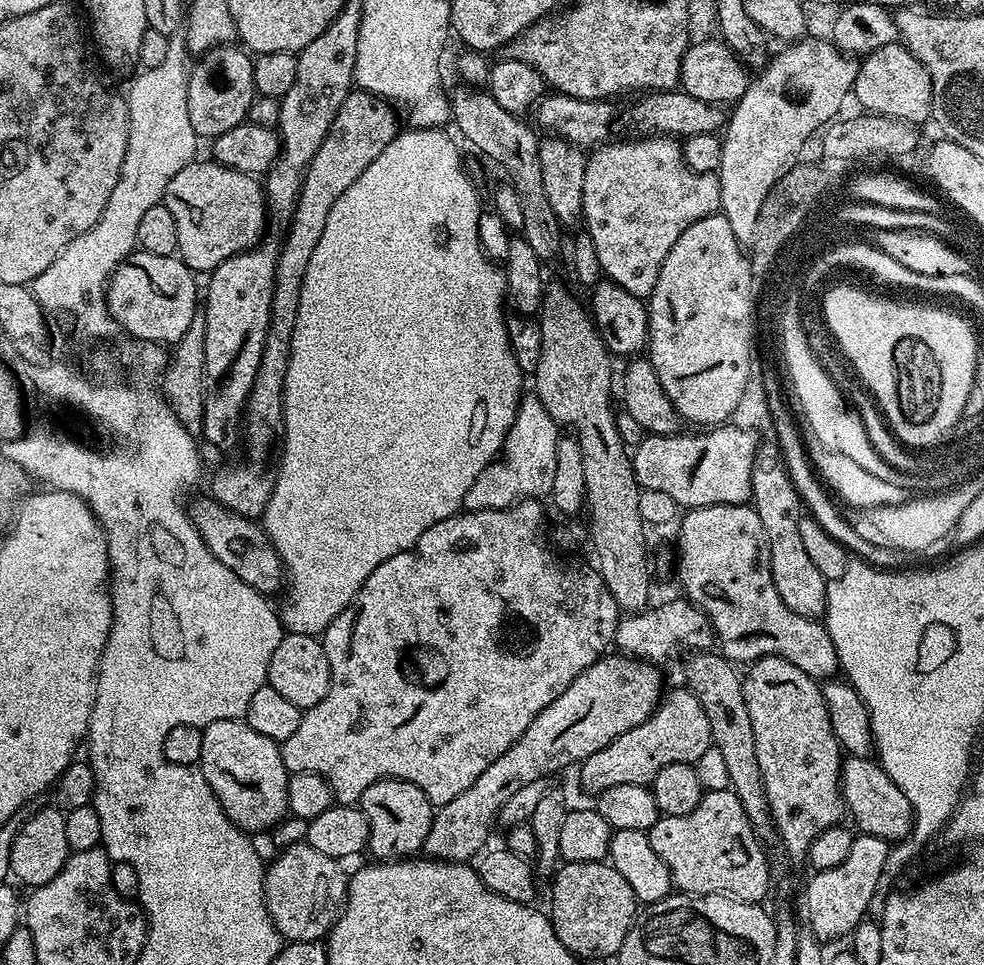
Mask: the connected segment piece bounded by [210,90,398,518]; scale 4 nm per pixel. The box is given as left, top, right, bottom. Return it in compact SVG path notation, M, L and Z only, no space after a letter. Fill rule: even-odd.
M353 90L334 114L334 122L318 152L304 172L304 181L296 199L295 209L290 217L292 225L282 236L280 256L276 259L276 285L272 299L272 321L266 334L266 344L262 350L262 360L254 386L248 394L242 409L244 420L244 460L237 464L224 464L212 476L211 499L217 500L224 508L234 514L249 518L263 517L270 502L270 494L276 481L276 469L280 463L282 441L284 439L284 379L286 366L290 362L290 346L298 314L298 298L310 254L326 230L326 218L334 202L350 185L358 179L358 174L390 146L396 136L398 112L389 101L369 92Z

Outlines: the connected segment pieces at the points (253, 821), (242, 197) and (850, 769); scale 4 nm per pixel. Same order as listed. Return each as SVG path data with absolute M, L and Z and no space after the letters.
M243 719L212 722L203 727L202 754L200 755L200 773L206 778L210 790L218 798L222 810L228 815L228 820L239 826L245 834L257 834L272 828L288 812L288 768L282 762L280 744L277 741L258 734Z
M197 159L178 170L178 174L170 178L162 201L170 214L174 214L178 255L196 274L211 273L212 269L226 262L226 258L257 247L265 235L266 192L261 181L222 166L215 159L207 159Z
M849 755L840 766L840 788L844 795L847 815L849 817L852 815L851 823L857 829L860 827L859 831L863 835L877 836L889 842L904 842L912 835L912 804L906 798L906 794L902 794L898 786L894 786L890 774L886 774L886 770L875 759Z

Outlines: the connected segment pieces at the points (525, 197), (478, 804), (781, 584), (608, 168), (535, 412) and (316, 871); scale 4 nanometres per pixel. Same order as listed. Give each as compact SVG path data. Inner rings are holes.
M464 88L451 93L450 96L453 125L456 124L461 134L480 153L496 162L506 172L507 181L517 190L519 201L522 202L522 238L538 254L541 261L548 262L560 250L560 223L544 193L539 160L539 135L530 124L528 126L522 121L525 119L504 110L486 90Z
M623 654L608 655L601 655L599 660L582 670L582 674L578 674L578 678L574 678L574 682L566 686L566 690L562 690L562 694L558 694L558 698L554 698L550 706L543 708L534 718L534 722L526 726L522 738L518 738L518 742L514 742L514 746L510 746L506 754L494 758L494 762L490 762L490 766L486 766L482 774L478 774L478 782L474 782L474 786L462 790L458 798L435 809L430 834L426 834L422 849L425 857L453 862L468 862L479 857L485 851L484 843L492 832L492 823L497 823L502 806L510 802L510 797L518 794L522 786L530 786L530 782L544 780L559 768L568 768L571 764L579 765L586 758L590 758L590 754L598 754L602 746L610 746L610 742L626 734L626 730L634 730L634 726L649 720L659 707L662 693L665 691L664 680L660 677L661 669L646 660L637 660Z
M776 442L761 443L754 458L754 474L752 475L751 507L756 509L758 518L762 518L762 526L766 530L766 542L770 550L770 570L774 578L774 586L778 590L778 598L794 610L794 614L802 614L813 618L823 617L828 609L828 581L818 574L814 561L802 547L802 534L798 530L802 515L802 501L798 489L791 481L784 461L784 455Z
M624 139L605 142L587 153L582 224L598 250L601 273L622 290L647 298L658 282L666 254L682 238L682 230L720 212L720 178L715 172L690 170L679 139Z
M534 394L521 395L514 422L506 434L503 446L482 474L474 478L474 486L466 490L464 508L474 510L498 510L510 508L520 500L544 498L554 486L554 466L558 463L558 442L562 432L546 414L546 406Z
M307 842L292 844L273 864L267 865L264 873L264 901L270 918L285 941L318 940L323 941L340 917L344 901L348 899L349 873L344 873L345 865L326 854L318 854Z

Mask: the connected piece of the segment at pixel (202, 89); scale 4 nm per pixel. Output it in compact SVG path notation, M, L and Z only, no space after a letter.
M235 43L221 44L203 53L200 60L191 65L186 90L186 110L190 113L190 126L194 126L197 137L215 138L234 130L234 126L245 123L248 111L258 93L252 73L253 57Z

